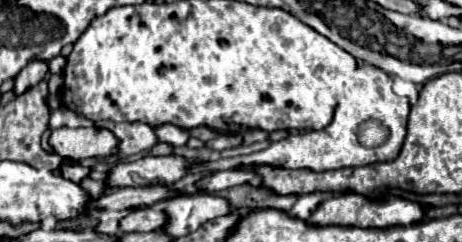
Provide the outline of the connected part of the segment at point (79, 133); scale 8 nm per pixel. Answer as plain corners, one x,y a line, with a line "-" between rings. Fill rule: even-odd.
60,127
50,135
50,145
60,157
82,161
82,159
108,159
120,153
118,137
108,129
98,127

